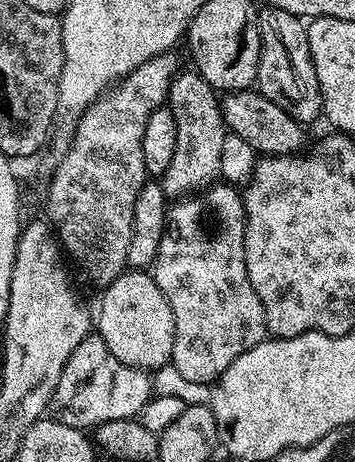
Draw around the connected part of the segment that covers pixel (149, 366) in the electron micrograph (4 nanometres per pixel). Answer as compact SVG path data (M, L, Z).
M138 268L123 272L101 294L102 307L96 310L96 330L104 344L108 344L112 356L143 372L153 372L167 365L172 356L174 321L172 308L164 292L160 292L153 273Z

